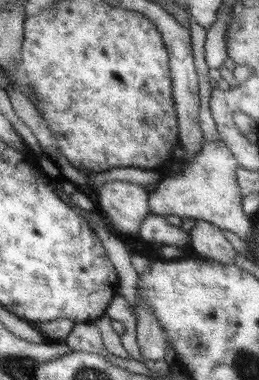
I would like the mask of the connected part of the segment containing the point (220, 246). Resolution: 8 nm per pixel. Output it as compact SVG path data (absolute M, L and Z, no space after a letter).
M199 220L188 232L192 247L202 258L211 258L224 265L237 264L235 247L227 240L225 231L209 222Z

